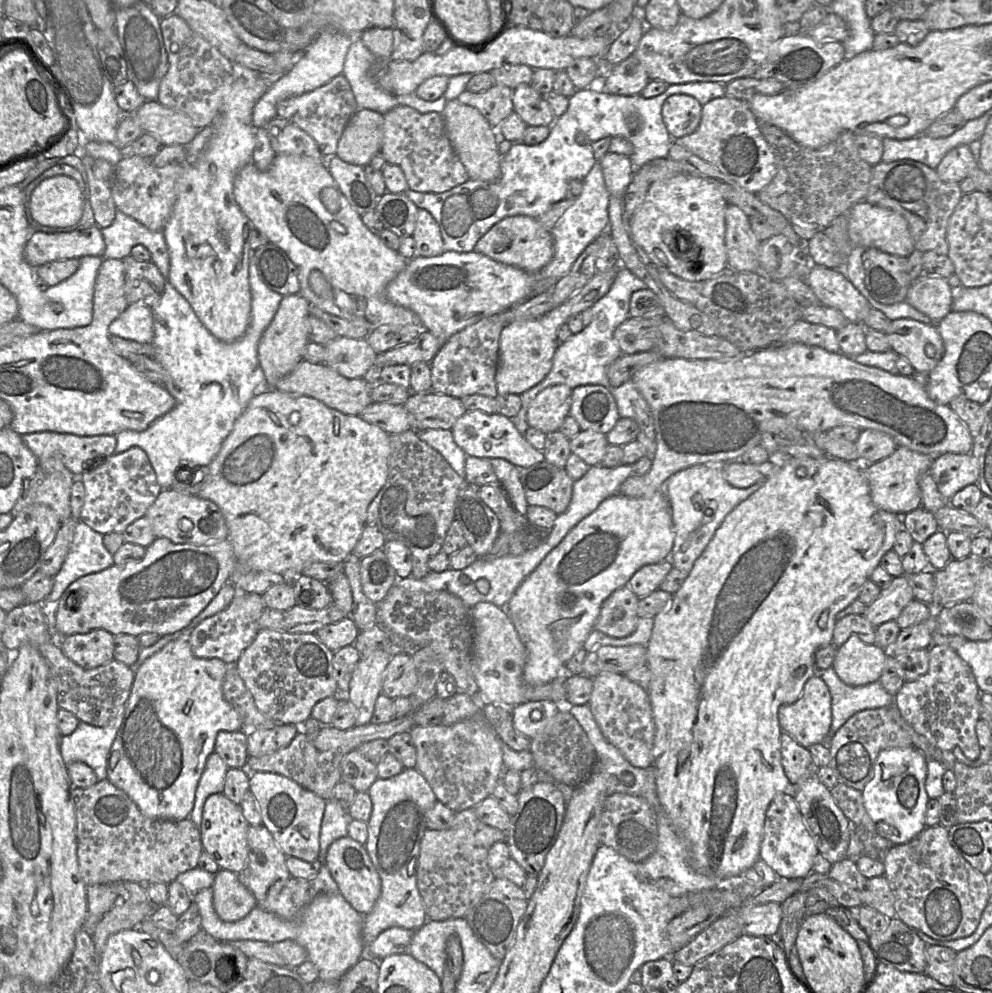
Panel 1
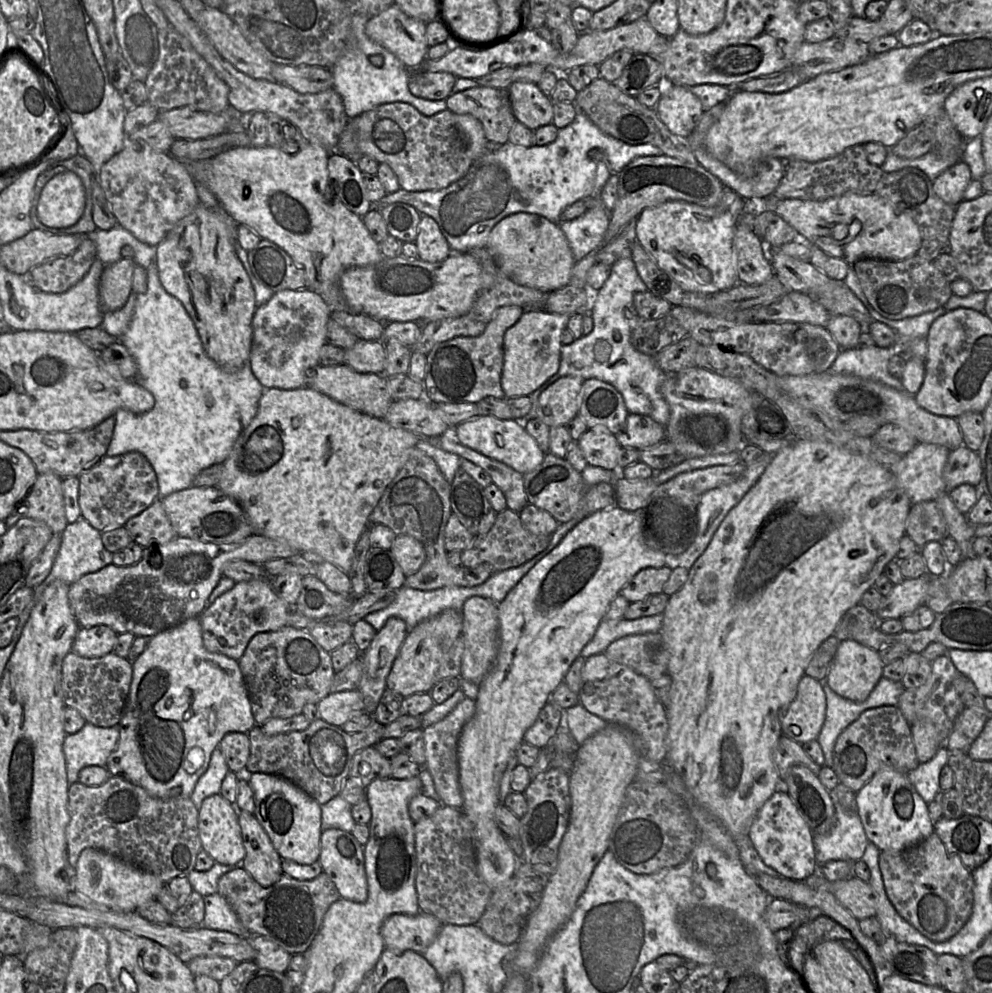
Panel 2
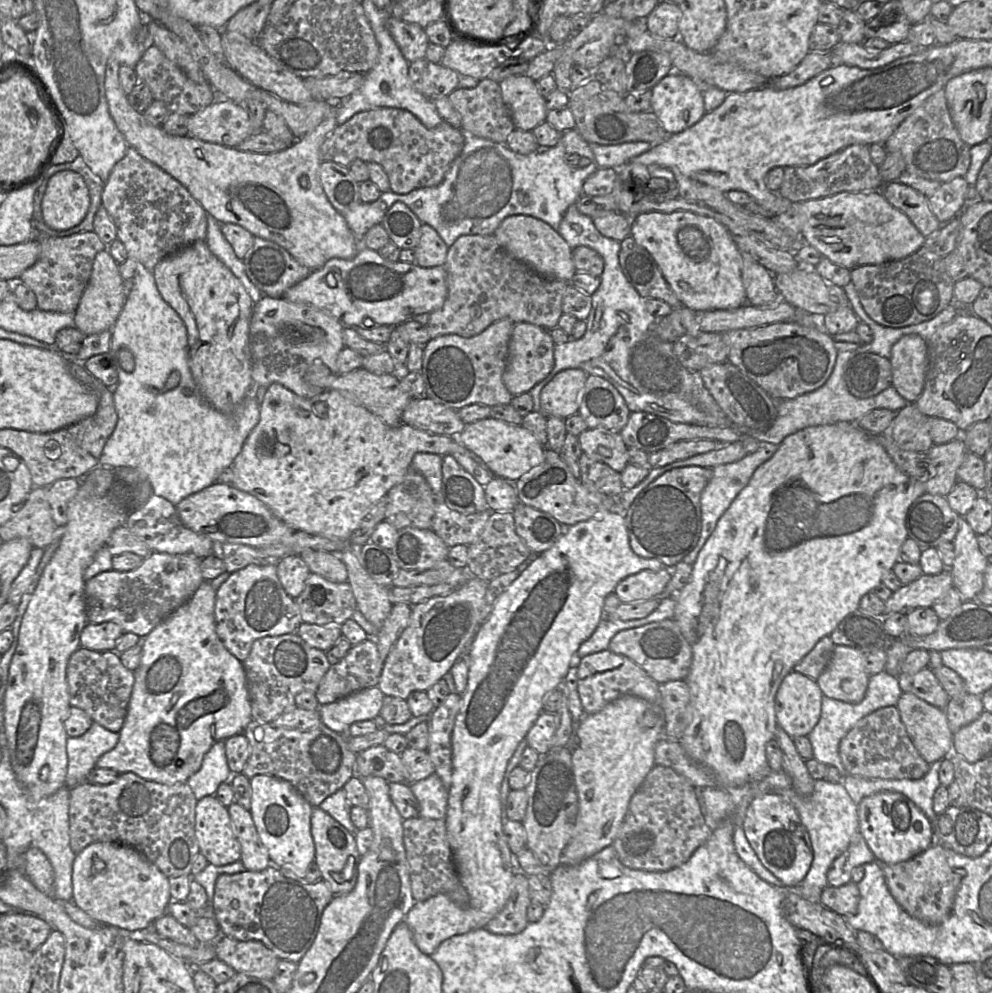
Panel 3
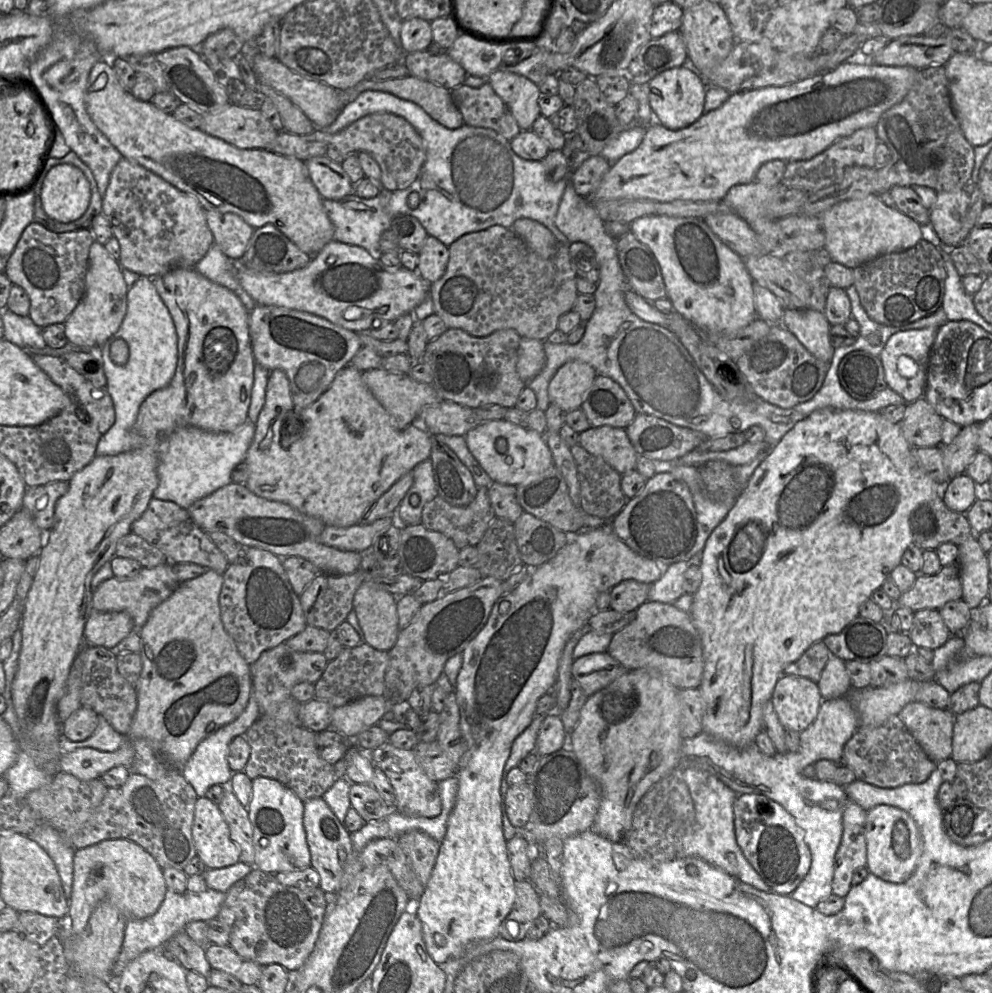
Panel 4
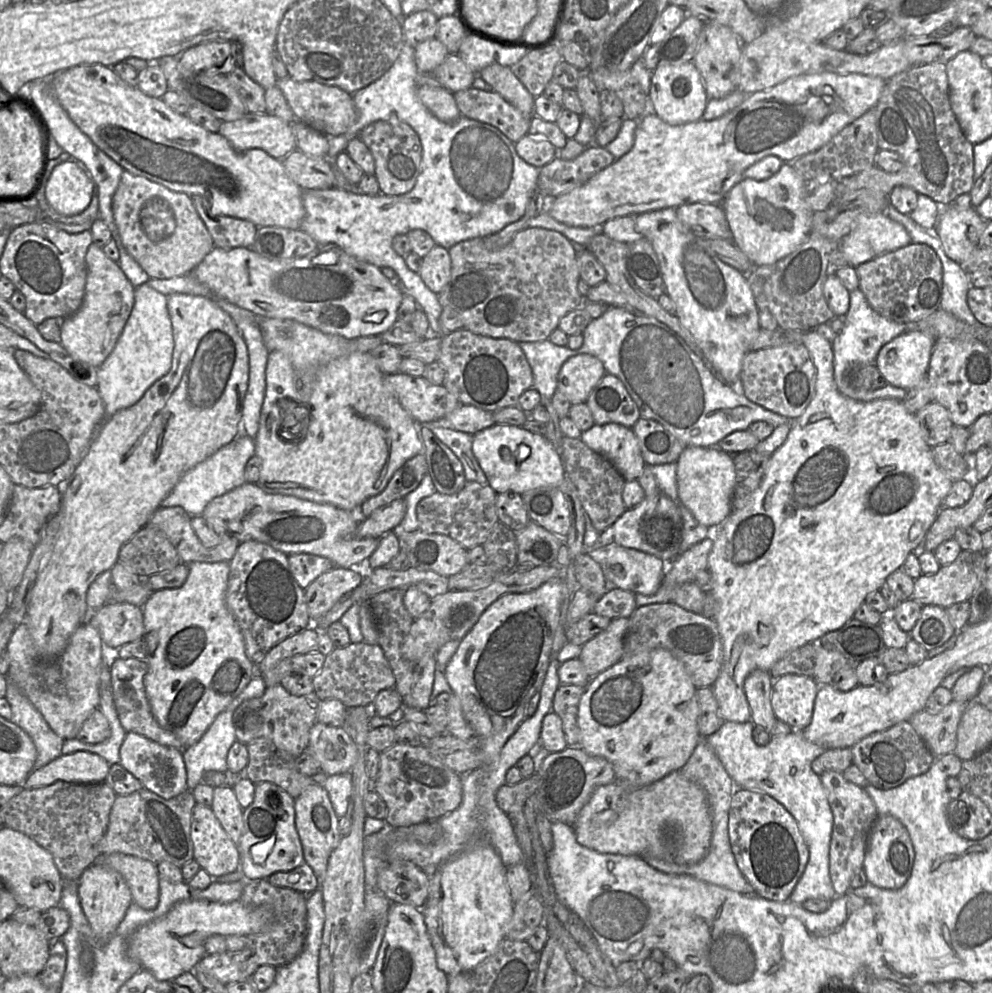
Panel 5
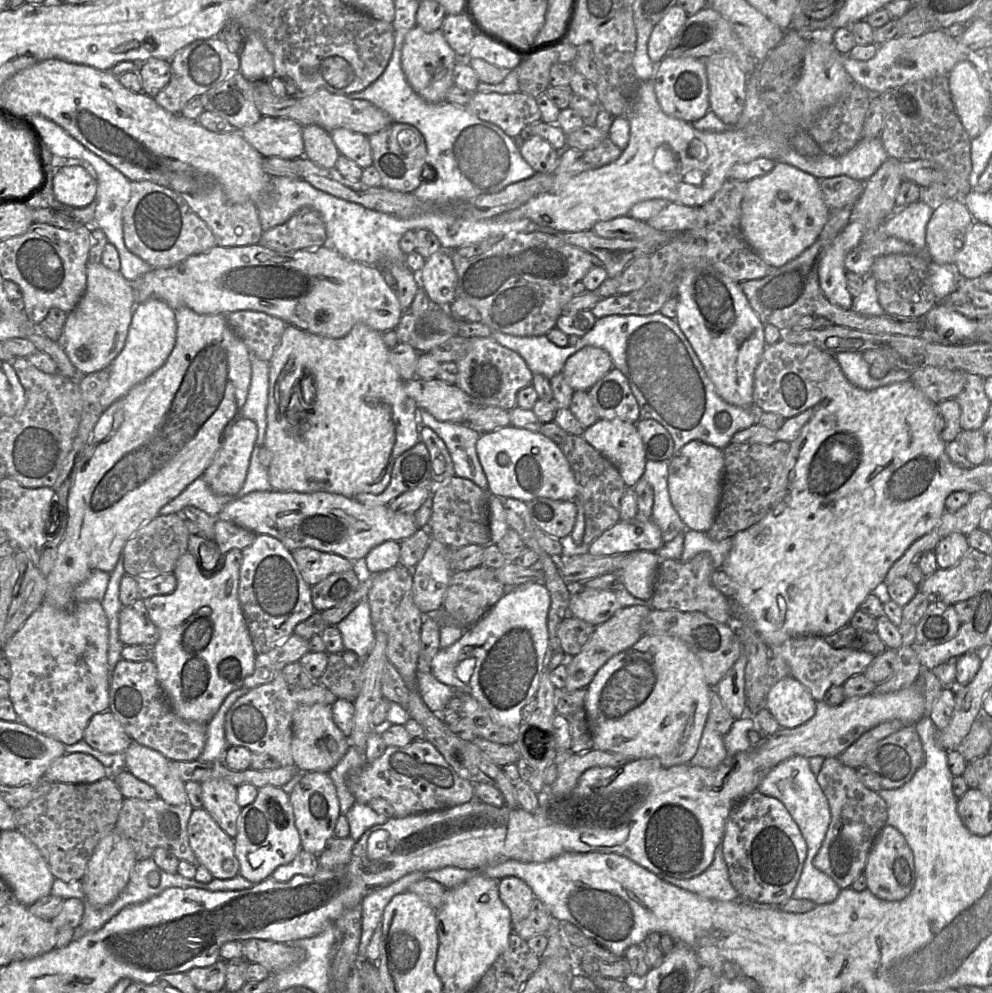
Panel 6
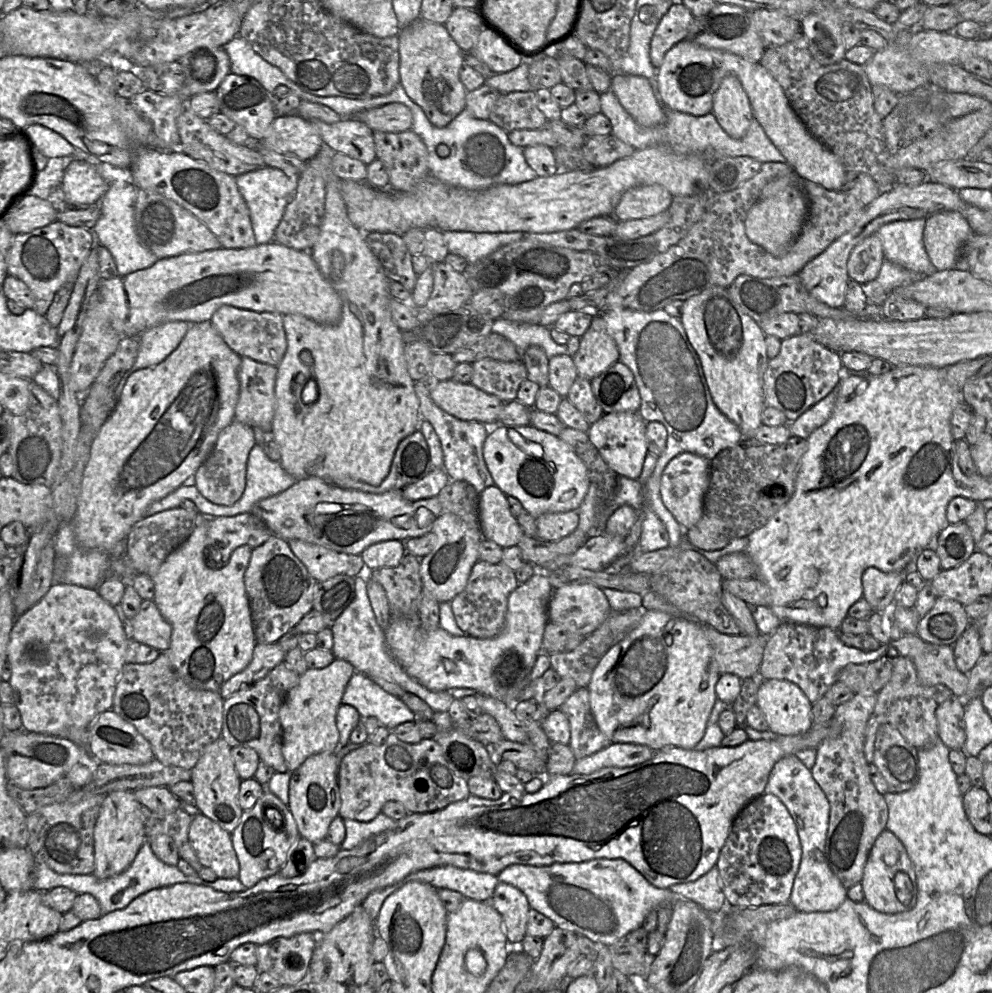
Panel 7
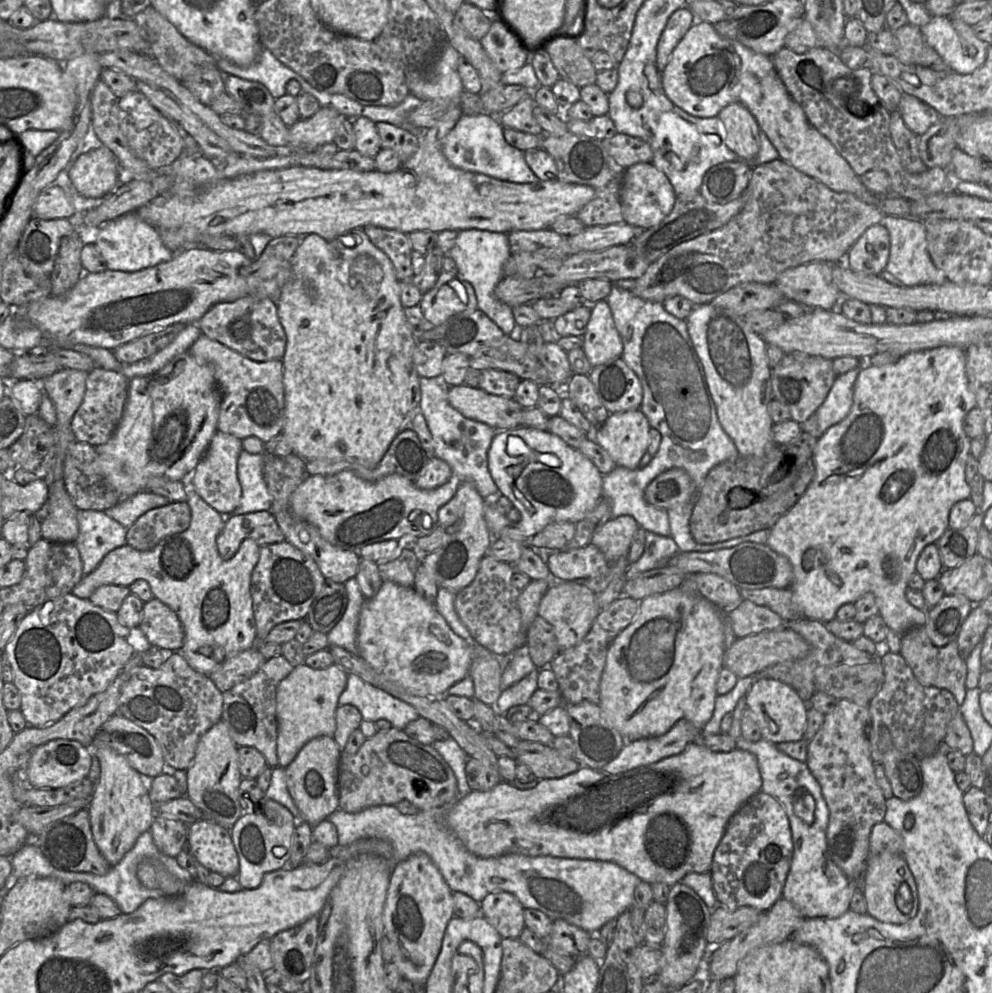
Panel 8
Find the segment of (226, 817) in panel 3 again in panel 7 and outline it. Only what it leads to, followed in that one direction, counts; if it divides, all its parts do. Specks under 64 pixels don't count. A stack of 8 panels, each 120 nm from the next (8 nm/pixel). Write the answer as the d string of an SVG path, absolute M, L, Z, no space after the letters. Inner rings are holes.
M200 812L192 817L189 843L203 867L210 868L218 878L239 875L239 862L231 834Z

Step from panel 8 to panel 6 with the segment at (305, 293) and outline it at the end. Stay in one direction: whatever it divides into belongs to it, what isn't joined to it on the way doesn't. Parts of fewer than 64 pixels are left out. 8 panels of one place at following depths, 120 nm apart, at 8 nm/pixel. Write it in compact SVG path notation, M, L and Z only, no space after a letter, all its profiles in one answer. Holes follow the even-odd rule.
M364 323L355 324L352 327L351 331L346 336L341 338L324 337L324 336L303 331L293 325L287 325L282 334L280 343L276 348L274 355L269 362L269 391L268 391L268 405L266 410L267 429L265 434L264 446L270 450L273 456L272 462L268 468L269 481L272 489L274 491L291 491L291 492L299 492L299 493L329 492L334 494L340 494L349 498L353 498L355 495L361 494L361 493L380 494L381 492L383 492L390 482L392 468L396 458L400 456L402 453L404 453L405 451L415 446L420 441L419 429L421 424L419 422L419 408L417 407L415 401L406 393L404 388L404 383L405 381L403 381L403 379L400 377L395 367L390 362L390 349L385 345L382 339L382 334L370 328ZM297 389L300 389L305 399L308 399L309 402L308 402L308 406L304 407L304 413L306 413L304 422L302 424L291 424L290 421L287 419L287 407L291 398L293 397L293 394L297 391Z

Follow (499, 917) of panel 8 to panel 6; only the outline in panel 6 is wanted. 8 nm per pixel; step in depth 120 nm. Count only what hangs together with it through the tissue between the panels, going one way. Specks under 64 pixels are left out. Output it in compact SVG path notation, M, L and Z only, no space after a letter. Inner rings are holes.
M510 876L498 881L499 897L511 913L513 927L528 916L534 894L522 879Z

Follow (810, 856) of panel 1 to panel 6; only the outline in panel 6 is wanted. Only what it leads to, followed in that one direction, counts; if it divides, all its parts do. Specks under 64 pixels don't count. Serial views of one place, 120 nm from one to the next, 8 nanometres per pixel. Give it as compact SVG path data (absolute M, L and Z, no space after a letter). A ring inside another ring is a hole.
M758 790L739 802L728 817L722 848L729 880L741 898L781 905L792 897L807 855L807 845L782 802Z

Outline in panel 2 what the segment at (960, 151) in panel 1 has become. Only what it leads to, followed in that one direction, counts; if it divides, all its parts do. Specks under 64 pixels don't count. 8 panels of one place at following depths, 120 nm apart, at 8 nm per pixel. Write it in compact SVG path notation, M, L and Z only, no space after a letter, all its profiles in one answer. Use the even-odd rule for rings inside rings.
M961 159L933 181L936 195L947 204L957 206L972 180L969 166Z

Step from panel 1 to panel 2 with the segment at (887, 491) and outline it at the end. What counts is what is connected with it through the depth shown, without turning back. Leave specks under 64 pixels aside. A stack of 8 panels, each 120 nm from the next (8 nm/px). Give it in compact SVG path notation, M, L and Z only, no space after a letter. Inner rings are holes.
M917 443L907 454L903 455L900 461L890 467L898 486L909 496L913 504L935 500L947 491L943 479L943 469L952 449L938 444Z

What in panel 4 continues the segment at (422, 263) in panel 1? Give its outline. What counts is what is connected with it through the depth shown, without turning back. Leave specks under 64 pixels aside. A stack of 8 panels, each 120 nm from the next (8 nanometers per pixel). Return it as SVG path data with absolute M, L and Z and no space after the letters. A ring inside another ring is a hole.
M336 240L326 244L318 254L311 257L312 260L304 268L280 274L256 272L243 266L242 262L237 262L236 276L256 304L307 312L353 332L370 331L375 319L379 319L382 328L388 323L393 323L401 315L412 312L425 300L432 284L423 279L417 270L400 267L391 272L366 249Z

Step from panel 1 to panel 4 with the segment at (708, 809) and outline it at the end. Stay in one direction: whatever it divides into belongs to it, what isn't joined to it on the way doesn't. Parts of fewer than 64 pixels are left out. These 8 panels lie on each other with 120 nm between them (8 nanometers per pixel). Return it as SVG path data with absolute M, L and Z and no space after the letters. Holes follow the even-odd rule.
M824 408L815 410L797 422L755 469L736 503L712 531L701 552L703 578L698 591L693 594L689 612L703 647L704 672L698 688L706 703L702 721L704 733L737 747L753 743L762 731L764 705L772 699L778 679L785 674L784 669L798 660L814 643L830 634L841 632L859 616L861 605L882 587L892 571L901 564L904 552L913 544L911 513L922 504L941 496L945 487L935 482L919 466L915 449L905 439L900 424L888 421L879 412Z

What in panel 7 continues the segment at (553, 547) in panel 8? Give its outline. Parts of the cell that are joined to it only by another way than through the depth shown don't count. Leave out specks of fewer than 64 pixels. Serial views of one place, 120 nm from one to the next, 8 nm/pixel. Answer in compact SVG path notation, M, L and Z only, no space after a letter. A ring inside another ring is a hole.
M578 509L567 512L548 512L536 518L537 537L557 541L570 535L579 523Z

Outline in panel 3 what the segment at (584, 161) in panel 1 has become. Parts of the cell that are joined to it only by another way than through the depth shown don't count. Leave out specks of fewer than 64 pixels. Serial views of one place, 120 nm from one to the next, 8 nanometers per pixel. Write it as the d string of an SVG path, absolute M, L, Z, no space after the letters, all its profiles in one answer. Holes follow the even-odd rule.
M466 134L465 145L460 155L453 161L444 180L433 187L414 189L407 194L397 194L391 190L382 192L380 197L373 202L361 202L343 216L348 227L361 241L365 233L374 225L380 224L386 212L395 202L403 202L418 217L422 224L433 227L448 248L464 235L491 235L501 222L511 215L529 215L549 224L554 230L559 231L560 222L568 207L576 204L583 195L583 183L598 168L618 169L630 160L652 148L648 142L626 142L616 145L589 144L595 155L595 163L585 168L570 166L566 162L565 146L561 140L551 148L540 148L528 155L513 152L506 143L495 142L490 139Z

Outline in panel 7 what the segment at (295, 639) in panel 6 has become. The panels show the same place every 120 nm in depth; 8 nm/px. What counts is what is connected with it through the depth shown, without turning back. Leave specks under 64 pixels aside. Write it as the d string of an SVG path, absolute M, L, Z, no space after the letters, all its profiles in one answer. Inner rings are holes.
M278 642L272 644L257 643L250 664L221 686L219 692L223 699L229 698L244 686L263 679L275 666L284 661L286 653Z

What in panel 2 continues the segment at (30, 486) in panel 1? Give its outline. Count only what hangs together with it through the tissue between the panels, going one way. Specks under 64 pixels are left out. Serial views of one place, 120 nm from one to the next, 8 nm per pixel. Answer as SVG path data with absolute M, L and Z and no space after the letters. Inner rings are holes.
M54 472L37 475L37 479L27 496L5 519L7 530L22 518L45 522L53 534L61 534L68 525L61 478Z

